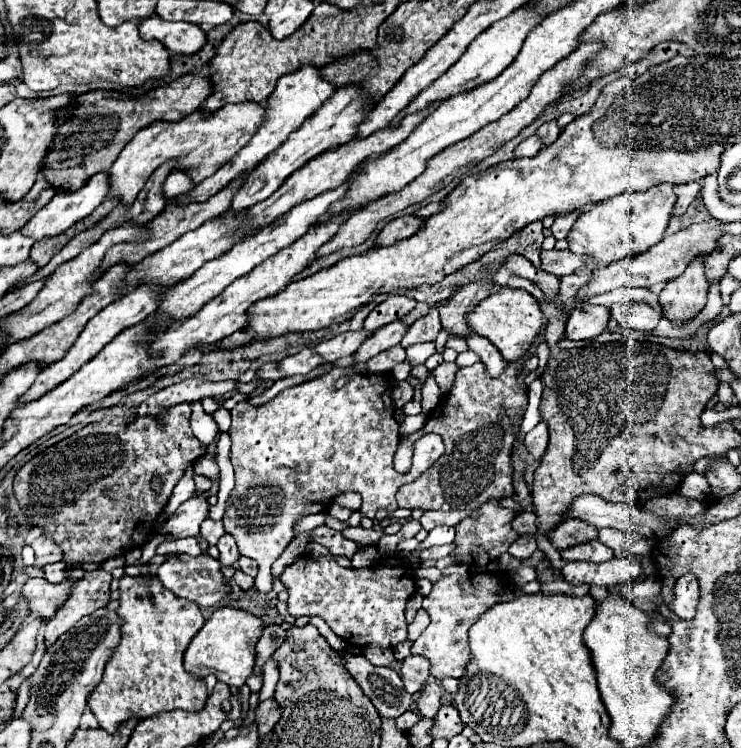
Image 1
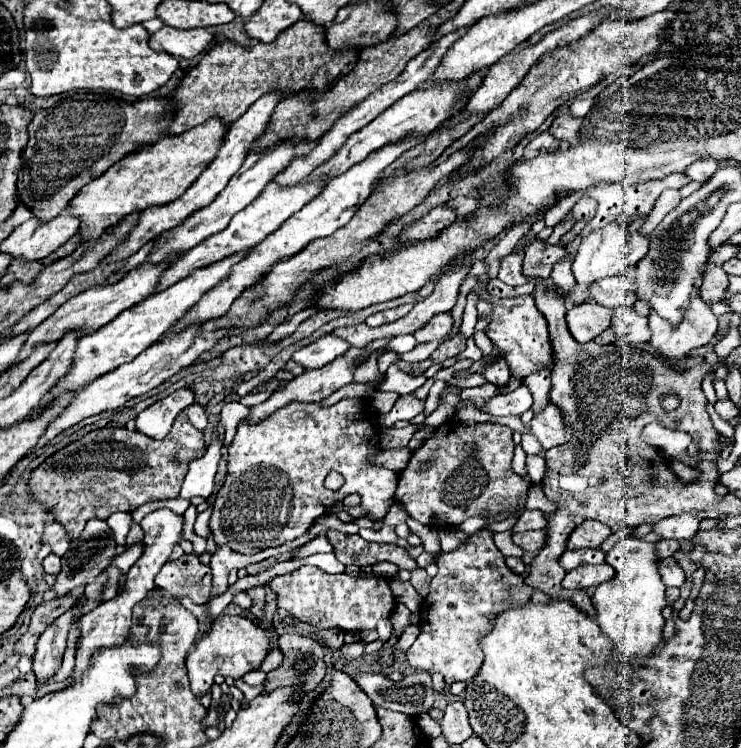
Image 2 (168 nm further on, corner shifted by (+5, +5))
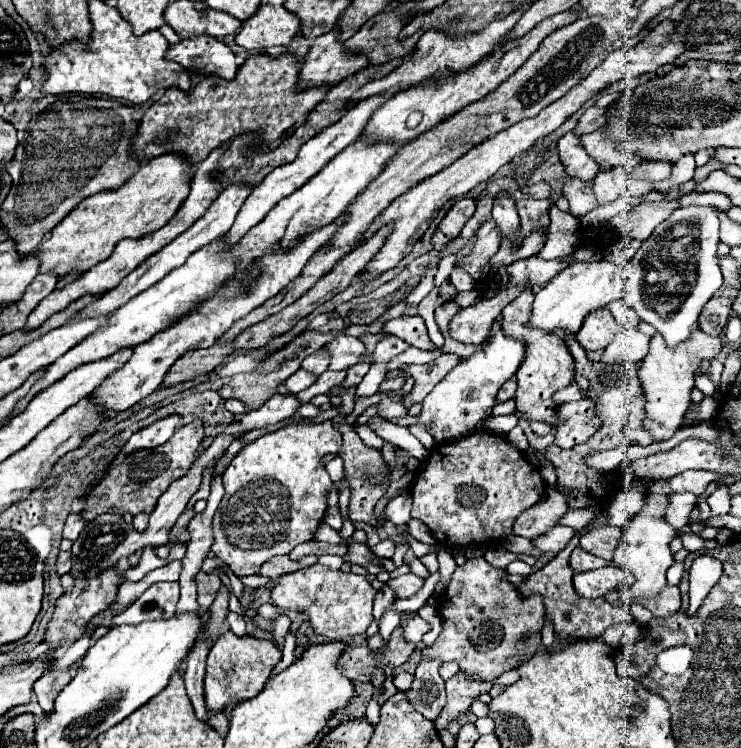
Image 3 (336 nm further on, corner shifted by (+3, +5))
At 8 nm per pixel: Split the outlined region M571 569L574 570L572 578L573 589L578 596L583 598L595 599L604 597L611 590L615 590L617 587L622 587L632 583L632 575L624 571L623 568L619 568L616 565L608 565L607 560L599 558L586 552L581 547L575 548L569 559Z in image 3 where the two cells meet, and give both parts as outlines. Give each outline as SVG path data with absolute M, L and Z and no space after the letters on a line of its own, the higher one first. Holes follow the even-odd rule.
M581 547L575 548L570 556L569 562L574 573L588 572L608 566L607 560L594 556L594 554L586 552L586 550L583 550Z
M608 565L588 572L574 573L572 581L578 596L595 599L604 597L617 587L632 583L632 575L616 565Z

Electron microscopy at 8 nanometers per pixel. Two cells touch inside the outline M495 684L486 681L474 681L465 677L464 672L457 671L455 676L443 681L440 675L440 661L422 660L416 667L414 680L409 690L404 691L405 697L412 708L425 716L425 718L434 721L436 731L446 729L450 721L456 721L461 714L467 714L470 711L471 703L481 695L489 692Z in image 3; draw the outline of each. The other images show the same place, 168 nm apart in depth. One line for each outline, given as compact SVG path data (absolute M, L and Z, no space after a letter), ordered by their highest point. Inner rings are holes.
M440 661L419 662L411 687L404 691L404 695L413 709L431 721L436 720L446 703L446 686L440 675Z
M457 671L455 676L445 681L446 703L441 715L434 720L436 731L446 729L450 721L456 721L461 714L470 711L471 703L481 695L489 692L495 684L486 681L474 681L465 677L464 672Z

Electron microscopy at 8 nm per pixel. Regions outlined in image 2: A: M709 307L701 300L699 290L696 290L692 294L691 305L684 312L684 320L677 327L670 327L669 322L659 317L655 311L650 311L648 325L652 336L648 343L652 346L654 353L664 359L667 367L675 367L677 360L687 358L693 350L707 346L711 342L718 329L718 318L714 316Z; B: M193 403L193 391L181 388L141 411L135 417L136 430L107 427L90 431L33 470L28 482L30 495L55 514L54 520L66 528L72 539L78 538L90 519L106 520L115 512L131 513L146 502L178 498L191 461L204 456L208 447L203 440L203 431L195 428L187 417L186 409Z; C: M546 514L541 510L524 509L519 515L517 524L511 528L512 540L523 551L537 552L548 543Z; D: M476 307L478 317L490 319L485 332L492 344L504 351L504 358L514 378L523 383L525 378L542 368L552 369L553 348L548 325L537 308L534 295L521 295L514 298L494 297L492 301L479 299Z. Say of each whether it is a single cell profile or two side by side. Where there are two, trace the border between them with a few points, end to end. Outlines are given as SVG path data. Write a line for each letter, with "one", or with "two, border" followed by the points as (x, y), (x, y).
A: one
B: two, border (185, 411), (183, 410), (175, 418), (163, 439), (149, 438), (135, 430)
C: two, border (543, 529), (537, 528), (514, 533)
D: one

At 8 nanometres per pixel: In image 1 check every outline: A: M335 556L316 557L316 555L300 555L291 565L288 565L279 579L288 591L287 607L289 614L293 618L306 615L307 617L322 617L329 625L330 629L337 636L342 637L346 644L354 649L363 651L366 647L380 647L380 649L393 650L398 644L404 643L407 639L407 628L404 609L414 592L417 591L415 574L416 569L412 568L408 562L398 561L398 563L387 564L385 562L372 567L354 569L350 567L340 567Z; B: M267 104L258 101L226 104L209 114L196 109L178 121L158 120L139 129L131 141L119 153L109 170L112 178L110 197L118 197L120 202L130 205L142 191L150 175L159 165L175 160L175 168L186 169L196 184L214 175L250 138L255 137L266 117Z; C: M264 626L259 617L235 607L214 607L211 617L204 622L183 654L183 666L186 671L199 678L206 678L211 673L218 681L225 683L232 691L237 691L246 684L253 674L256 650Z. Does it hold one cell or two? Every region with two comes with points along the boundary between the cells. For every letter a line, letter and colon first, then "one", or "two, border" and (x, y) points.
A: one
B: one
C: one

